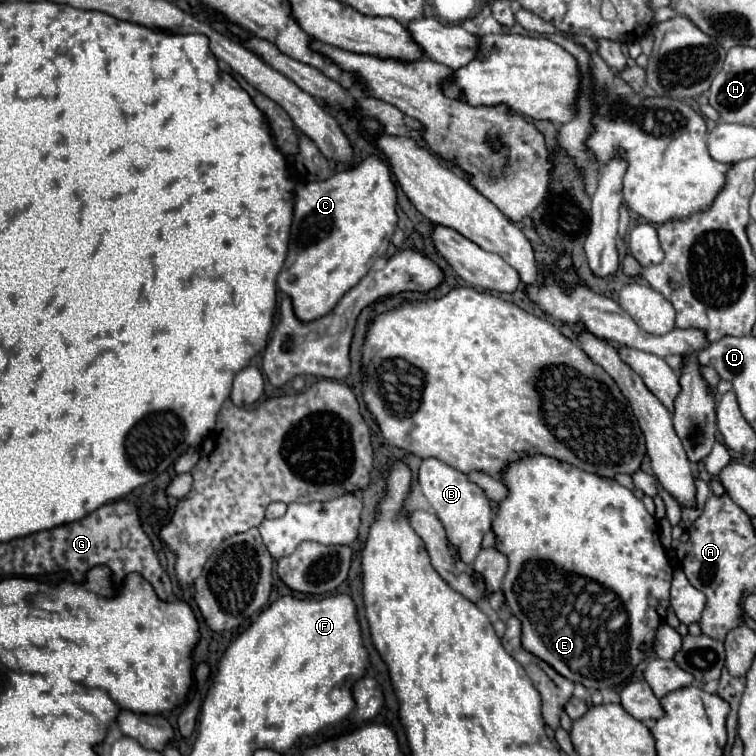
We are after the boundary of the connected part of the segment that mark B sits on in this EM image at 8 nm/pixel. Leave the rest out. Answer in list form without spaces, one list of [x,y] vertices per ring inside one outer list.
[[[433,457],[423,459],[417,479],[419,479],[419,487],[421,487],[423,495],[427,497],[427,501],[435,509],[437,517],[441,519],[441,523],[447,531],[449,543],[457,545],[461,559],[467,565],[471,565],[475,561],[477,553],[481,551],[483,535],[491,529],[493,511],[491,511],[491,503],[489,503],[485,491],[479,485],[471,483],[465,473],[461,473],[461,471],[449,467],[447,463],[433,459]]]

